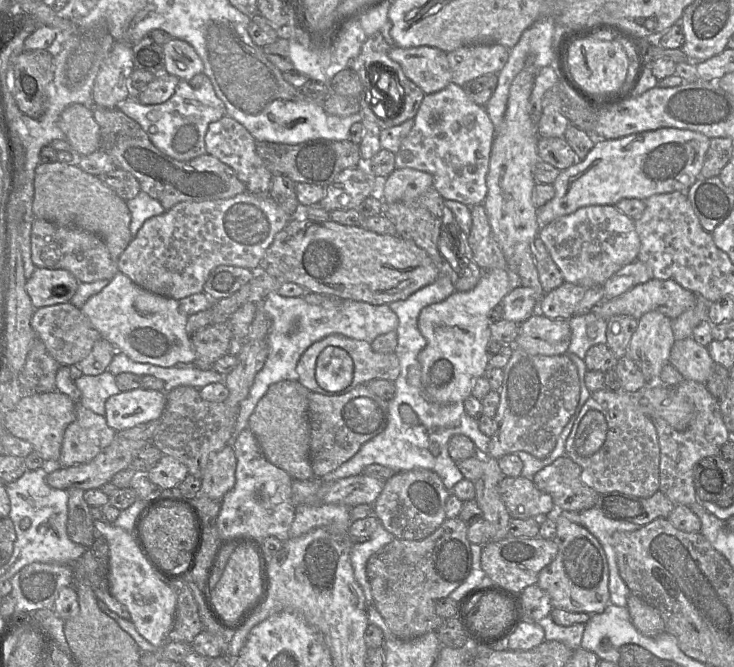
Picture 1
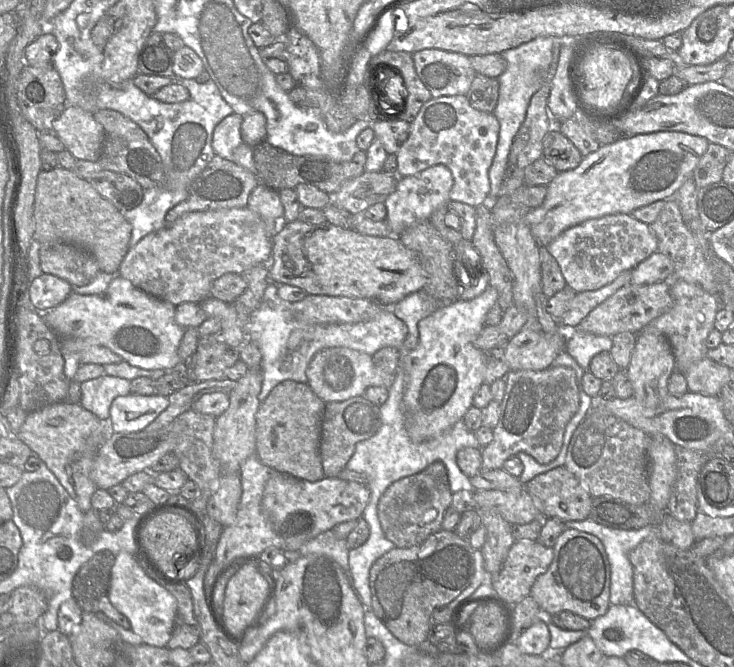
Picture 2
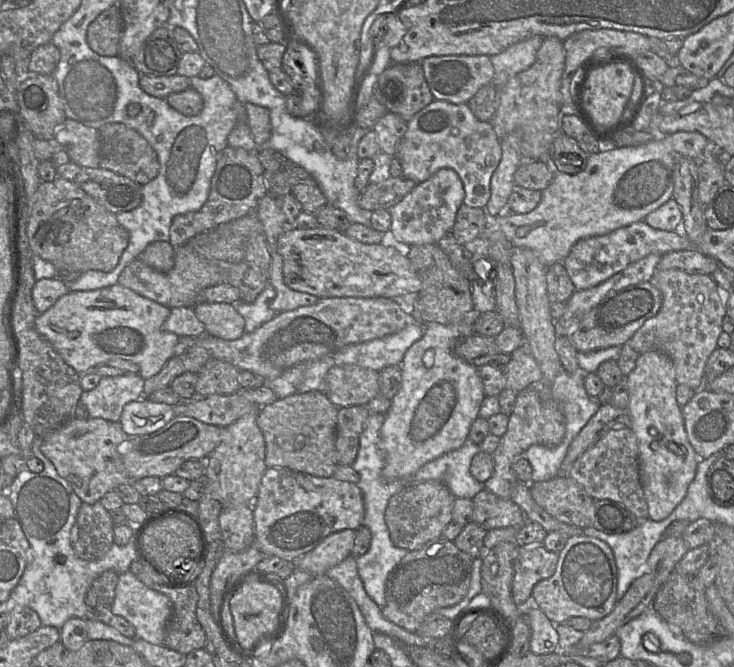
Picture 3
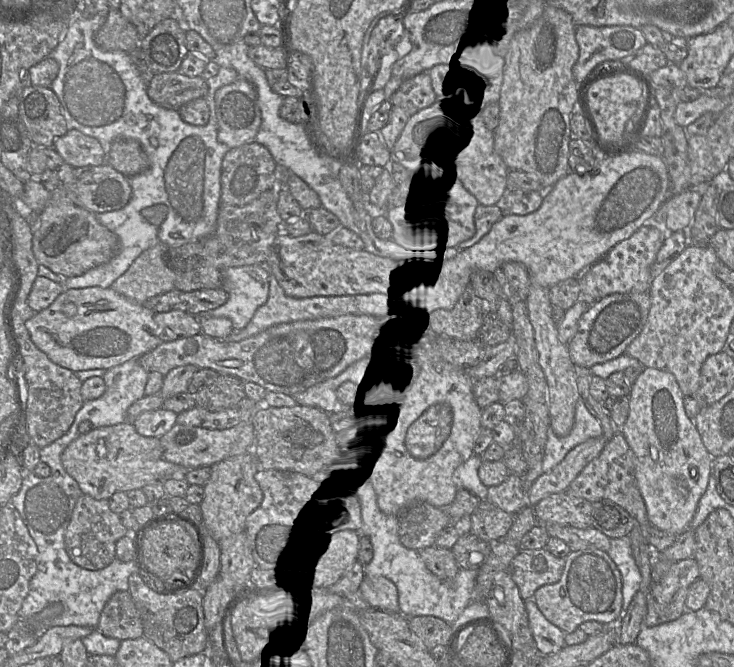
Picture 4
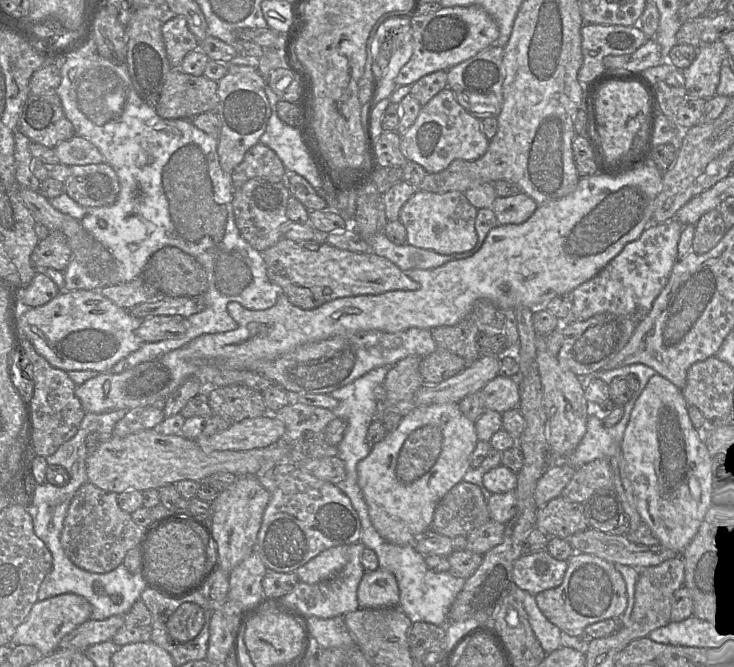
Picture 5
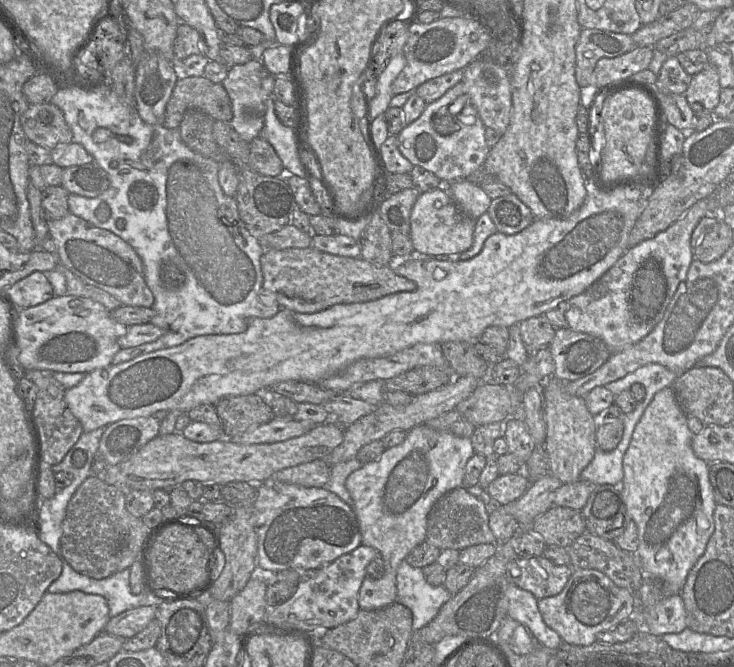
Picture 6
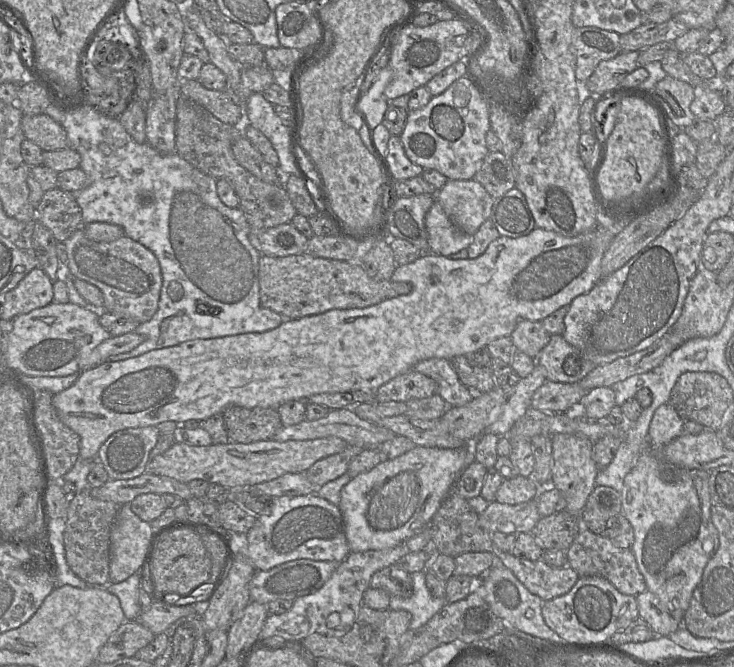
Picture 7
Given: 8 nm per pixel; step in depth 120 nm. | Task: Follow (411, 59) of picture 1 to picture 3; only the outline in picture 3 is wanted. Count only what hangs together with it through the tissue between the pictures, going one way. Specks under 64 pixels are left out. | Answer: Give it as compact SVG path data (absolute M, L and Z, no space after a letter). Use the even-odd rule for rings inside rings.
M487 55L429 56L421 61L421 65L434 99L453 104L467 104L481 87L492 83L494 78L494 68Z

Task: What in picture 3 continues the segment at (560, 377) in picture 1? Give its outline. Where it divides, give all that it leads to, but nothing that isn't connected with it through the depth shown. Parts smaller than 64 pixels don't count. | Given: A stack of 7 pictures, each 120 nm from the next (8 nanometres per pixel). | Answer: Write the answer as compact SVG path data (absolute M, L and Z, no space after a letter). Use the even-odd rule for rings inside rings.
M529 387L516 394L513 412L508 416L506 433L492 454L494 471L484 483L486 490L493 494L510 499L515 485L519 482L512 469L514 459L524 453L532 445L555 447L561 443L565 435L565 417L553 396L549 400L541 400L538 391Z

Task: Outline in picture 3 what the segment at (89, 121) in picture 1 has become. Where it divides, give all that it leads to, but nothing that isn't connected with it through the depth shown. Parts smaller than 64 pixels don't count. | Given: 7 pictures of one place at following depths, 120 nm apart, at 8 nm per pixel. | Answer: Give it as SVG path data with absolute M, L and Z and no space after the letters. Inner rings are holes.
M67 118L56 130L55 142L80 167L100 167L100 132Z

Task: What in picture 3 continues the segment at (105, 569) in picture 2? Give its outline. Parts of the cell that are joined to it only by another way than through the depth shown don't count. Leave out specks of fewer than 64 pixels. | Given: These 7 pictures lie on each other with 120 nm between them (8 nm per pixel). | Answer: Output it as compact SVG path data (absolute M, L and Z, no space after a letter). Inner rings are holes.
M112 570L101 573L90 585L85 596L86 619L97 620L129 638L137 638L134 626L112 611L118 574Z

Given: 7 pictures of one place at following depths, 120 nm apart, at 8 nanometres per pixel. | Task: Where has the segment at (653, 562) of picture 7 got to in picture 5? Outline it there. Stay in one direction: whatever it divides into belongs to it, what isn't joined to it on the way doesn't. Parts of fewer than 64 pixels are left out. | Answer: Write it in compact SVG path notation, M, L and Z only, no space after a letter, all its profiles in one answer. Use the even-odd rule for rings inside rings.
M659 374L653 375L633 407L621 449L642 522L649 526L662 547L683 552L704 527L713 509L715 488L713 454L704 443L700 430L690 420L688 404L681 389L667 378Z

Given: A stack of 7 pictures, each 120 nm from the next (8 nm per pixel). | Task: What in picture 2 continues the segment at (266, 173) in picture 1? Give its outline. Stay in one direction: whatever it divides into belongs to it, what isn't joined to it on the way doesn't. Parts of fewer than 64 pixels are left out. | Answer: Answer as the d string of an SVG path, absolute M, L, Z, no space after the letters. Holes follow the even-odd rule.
M233 113L225 117L214 129L212 138L212 147L214 153L224 159L234 162L235 164L246 168L257 176L257 169L255 166L253 147L246 144L241 136L241 125L243 116Z

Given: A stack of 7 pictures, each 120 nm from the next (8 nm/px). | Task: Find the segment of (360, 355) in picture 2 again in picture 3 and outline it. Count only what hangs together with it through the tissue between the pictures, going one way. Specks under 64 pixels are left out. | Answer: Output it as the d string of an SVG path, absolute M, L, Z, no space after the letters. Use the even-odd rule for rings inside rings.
M357 365L332 366L325 376L325 395L339 409L366 405L379 394L380 372Z

